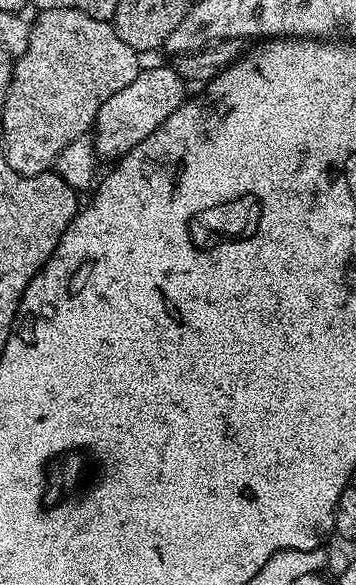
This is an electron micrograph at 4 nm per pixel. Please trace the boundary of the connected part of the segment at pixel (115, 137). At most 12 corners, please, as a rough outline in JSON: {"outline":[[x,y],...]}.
{"outline":[[144,67],[101,106],[100,161],[145,142],[183,104],[174,67]]}

